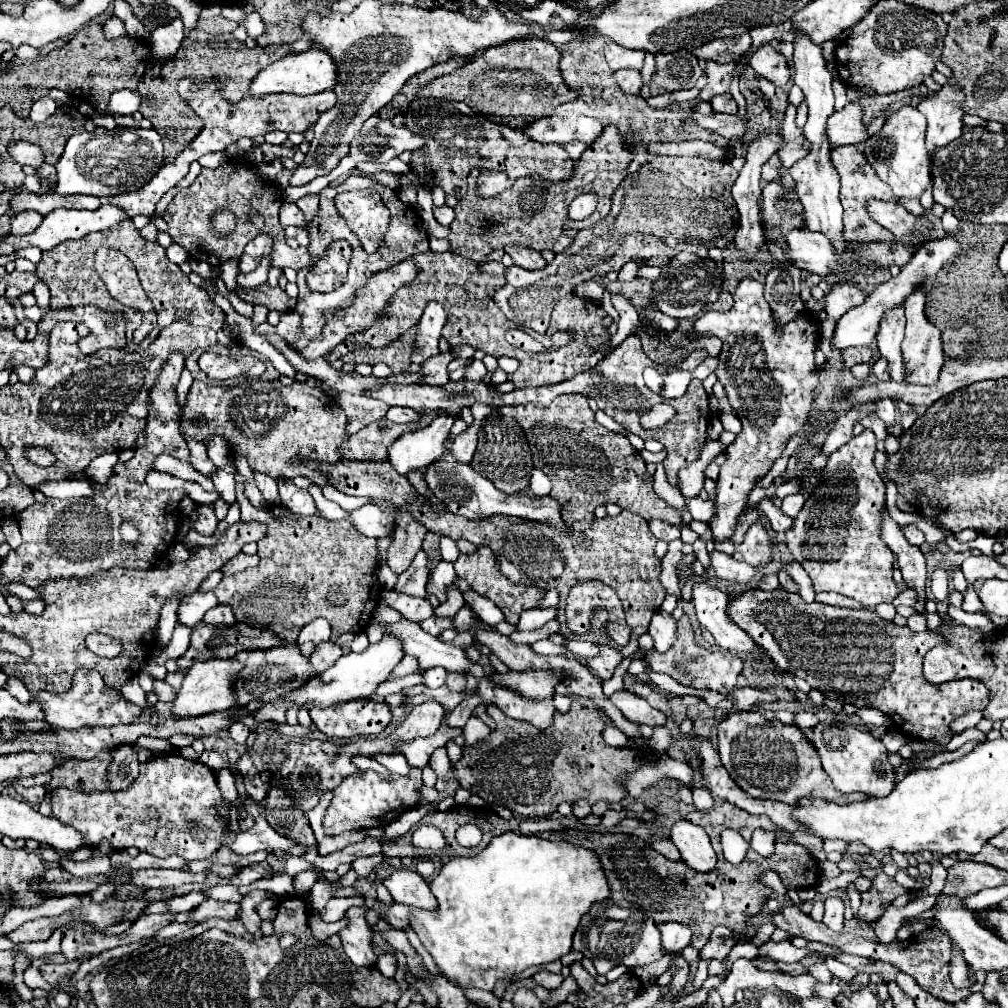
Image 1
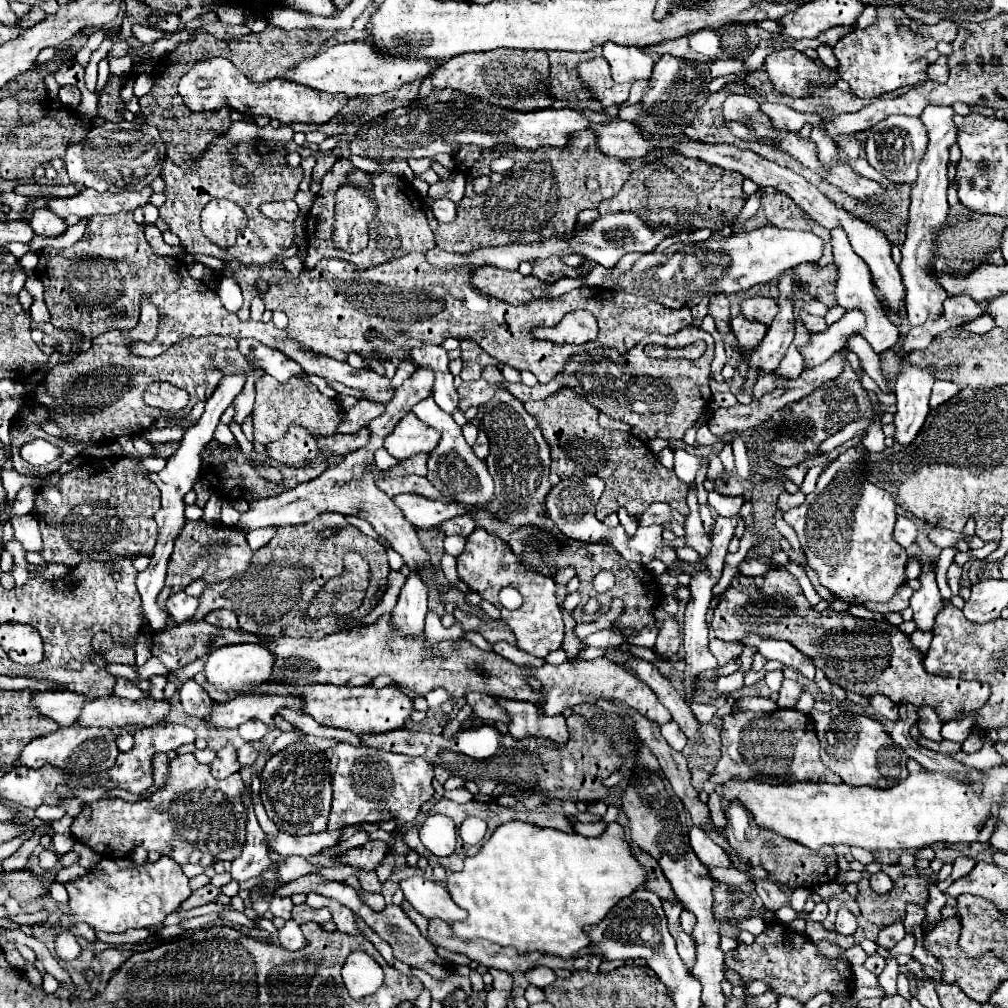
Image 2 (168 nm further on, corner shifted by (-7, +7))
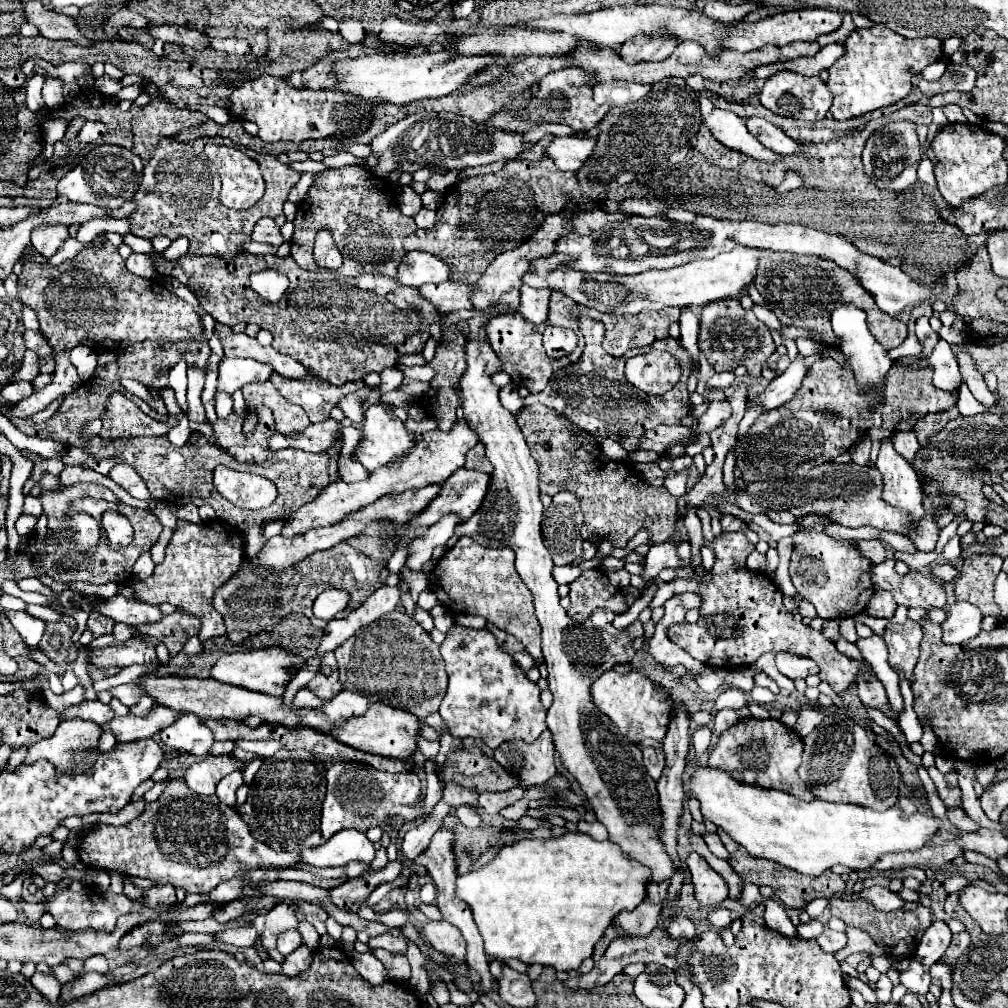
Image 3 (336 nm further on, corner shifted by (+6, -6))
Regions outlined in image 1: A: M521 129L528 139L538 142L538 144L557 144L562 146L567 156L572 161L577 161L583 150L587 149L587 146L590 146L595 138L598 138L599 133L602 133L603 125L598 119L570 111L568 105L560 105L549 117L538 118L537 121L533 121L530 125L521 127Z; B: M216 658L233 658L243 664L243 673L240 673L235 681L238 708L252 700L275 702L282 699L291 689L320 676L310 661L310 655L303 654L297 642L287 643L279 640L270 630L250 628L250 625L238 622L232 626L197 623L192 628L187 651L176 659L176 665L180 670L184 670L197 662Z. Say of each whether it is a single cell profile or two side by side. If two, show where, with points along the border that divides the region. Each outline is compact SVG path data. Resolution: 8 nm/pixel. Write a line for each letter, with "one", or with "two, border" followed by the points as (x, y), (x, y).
A: one
B: two, border (285, 643), (263, 649), (241, 650), (232, 657)

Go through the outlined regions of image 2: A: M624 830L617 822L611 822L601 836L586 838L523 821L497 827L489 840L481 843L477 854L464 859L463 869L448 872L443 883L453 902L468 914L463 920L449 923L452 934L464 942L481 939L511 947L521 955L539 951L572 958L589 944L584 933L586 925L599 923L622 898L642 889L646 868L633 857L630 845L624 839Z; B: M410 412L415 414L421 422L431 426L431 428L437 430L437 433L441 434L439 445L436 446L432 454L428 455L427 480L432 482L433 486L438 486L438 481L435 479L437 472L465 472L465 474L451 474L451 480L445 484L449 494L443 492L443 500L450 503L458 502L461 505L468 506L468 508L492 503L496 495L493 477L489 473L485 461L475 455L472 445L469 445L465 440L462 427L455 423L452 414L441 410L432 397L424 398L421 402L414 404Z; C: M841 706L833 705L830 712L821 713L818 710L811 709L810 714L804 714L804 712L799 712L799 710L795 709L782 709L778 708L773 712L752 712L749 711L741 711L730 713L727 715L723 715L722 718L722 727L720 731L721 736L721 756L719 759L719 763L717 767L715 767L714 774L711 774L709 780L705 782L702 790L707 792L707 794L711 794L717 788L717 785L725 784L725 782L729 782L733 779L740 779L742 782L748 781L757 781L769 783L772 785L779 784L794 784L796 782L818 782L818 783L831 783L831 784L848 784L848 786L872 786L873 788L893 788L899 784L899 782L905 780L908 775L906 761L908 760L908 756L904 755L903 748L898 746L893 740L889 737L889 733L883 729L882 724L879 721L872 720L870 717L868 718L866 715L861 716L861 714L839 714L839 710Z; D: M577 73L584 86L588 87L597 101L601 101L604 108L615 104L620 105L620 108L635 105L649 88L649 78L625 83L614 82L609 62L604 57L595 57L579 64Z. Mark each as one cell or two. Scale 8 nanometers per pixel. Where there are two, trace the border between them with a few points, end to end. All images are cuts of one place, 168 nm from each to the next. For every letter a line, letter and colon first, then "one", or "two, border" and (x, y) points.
A: one
B: one
C: two, border (810, 714), (819, 744), (820, 761), (828, 769), (836, 773), (843, 782)
D: two, border (634, 81), (628, 90), (628, 96), (619, 104)

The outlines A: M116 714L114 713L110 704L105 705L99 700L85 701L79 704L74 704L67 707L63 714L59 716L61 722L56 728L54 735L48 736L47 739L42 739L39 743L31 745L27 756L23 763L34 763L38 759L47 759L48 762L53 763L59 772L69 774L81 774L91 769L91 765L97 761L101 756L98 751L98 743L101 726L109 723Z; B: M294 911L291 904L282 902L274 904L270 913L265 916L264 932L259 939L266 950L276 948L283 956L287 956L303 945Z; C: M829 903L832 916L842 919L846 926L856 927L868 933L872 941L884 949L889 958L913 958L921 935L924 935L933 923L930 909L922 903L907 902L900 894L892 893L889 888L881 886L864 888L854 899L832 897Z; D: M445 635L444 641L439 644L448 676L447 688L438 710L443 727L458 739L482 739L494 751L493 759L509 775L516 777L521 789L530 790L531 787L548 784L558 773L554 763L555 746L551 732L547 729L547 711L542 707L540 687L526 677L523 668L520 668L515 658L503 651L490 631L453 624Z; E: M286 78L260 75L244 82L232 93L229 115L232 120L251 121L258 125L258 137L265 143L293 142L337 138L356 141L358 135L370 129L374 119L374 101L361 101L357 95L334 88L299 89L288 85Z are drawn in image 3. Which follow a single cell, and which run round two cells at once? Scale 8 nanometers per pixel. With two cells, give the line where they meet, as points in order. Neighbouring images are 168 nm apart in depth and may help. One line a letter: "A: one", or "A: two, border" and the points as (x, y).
A: two, border (61, 722), (68, 718), (81, 717), (101, 725)
B: two, border (296, 928), (284, 931), (276, 939), (276, 947)
C: two, border (858, 896), (867, 900), (877, 909), (884, 911), (896, 910), (907, 903)
D: two, border (546, 727), (539, 737), (532, 742), (512, 739), (502, 742), (494, 751)
E: one

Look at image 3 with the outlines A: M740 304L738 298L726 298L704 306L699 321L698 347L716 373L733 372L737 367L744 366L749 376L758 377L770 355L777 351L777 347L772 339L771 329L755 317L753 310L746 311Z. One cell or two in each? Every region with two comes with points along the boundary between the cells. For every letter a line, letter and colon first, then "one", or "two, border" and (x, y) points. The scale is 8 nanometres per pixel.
A: one

